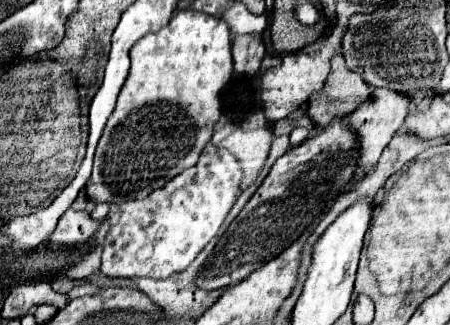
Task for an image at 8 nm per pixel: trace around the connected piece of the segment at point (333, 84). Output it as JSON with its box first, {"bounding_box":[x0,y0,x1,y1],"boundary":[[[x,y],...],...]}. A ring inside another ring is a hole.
{"bounding_box":[307,52,369,126],"boundary":[[[341,52],[331,58],[331,72],[327,76],[327,84],[311,96],[307,114],[313,124],[327,126],[335,116],[351,114],[361,102],[369,96],[369,86],[365,80],[351,72],[345,66]]]}

